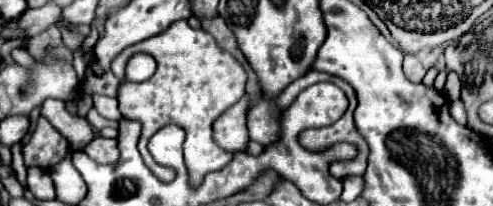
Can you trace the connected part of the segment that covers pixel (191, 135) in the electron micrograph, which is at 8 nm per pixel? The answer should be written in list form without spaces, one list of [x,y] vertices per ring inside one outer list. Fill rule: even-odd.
[[[187,20],[176,21],[170,25],[160,37],[150,37],[142,43],[136,43],[130,49],[124,49],[114,61],[112,71],[118,79],[124,79],[126,63],[136,53],[148,53],[156,59],[158,67],[156,73],[142,83],[122,83],[118,91],[118,103],[122,117],[134,119],[142,123],[142,137],[138,143],[140,155],[148,169],[163,182],[172,181],[176,172],[172,168],[164,167],[156,163],[148,151],[150,137],[162,129],[164,125],[176,123],[186,131],[184,141],[184,161],[192,179],[192,185],[198,185],[202,177],[210,171],[218,171],[224,165],[232,161],[232,153],[218,147],[212,139],[212,123],[226,111],[226,107],[232,107],[242,95],[246,87],[246,69],[218,43],[214,37],[204,29],[192,29]]]

